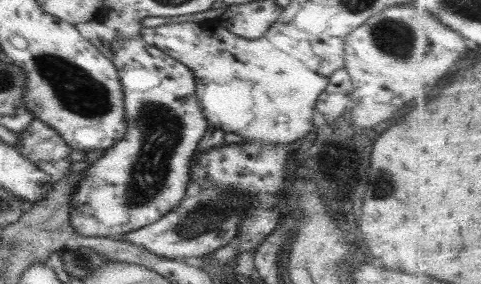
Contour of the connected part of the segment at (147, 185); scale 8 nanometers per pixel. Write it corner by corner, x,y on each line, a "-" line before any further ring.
117,38
110,45
108,56
118,70
122,86
126,130
122,140
113,143
87,172
82,172
69,214
72,229
79,236
118,238
161,219
185,198
192,158
210,126
195,97
194,74
182,62
147,44
142,38

